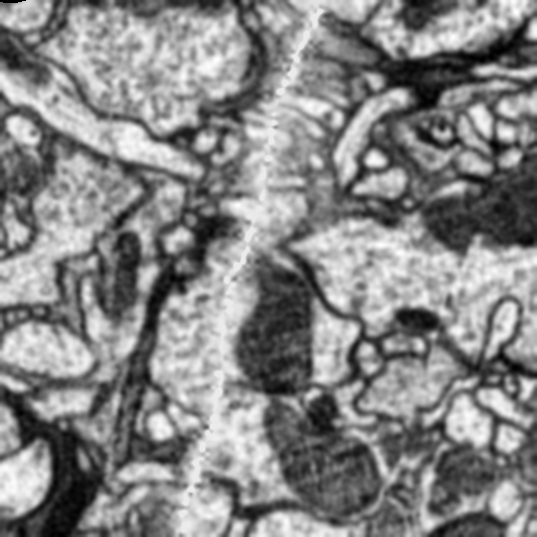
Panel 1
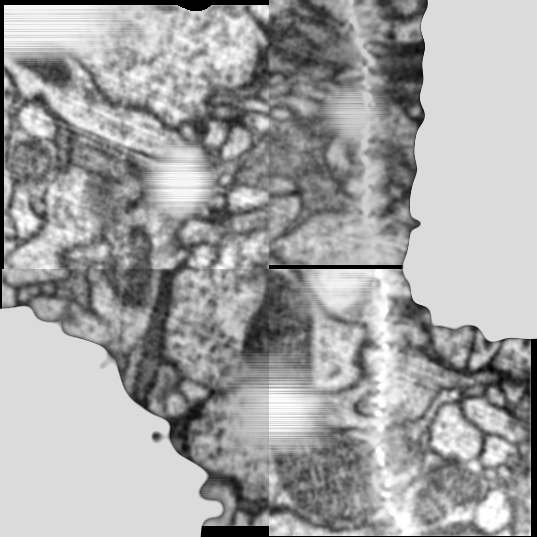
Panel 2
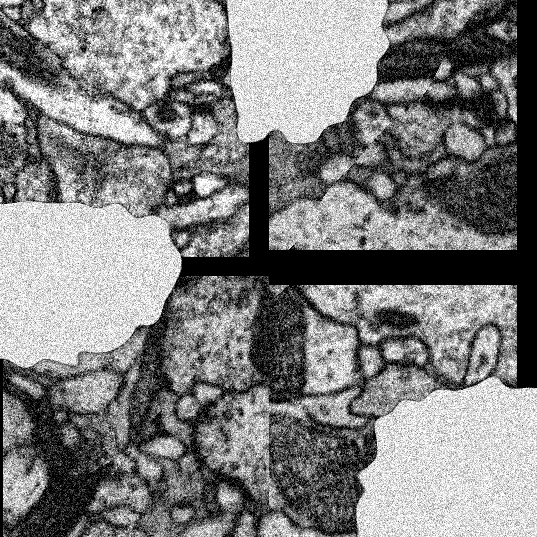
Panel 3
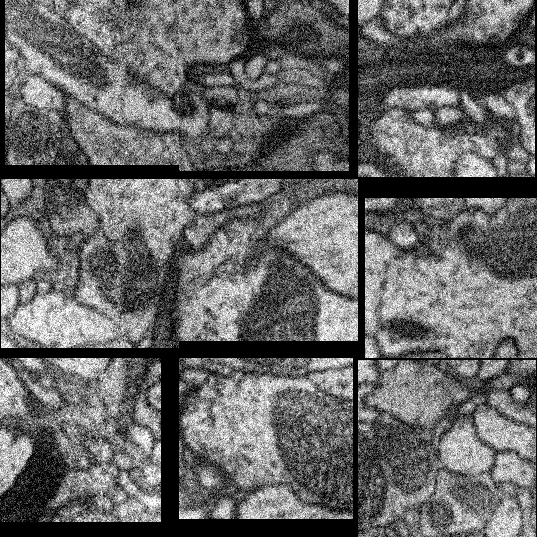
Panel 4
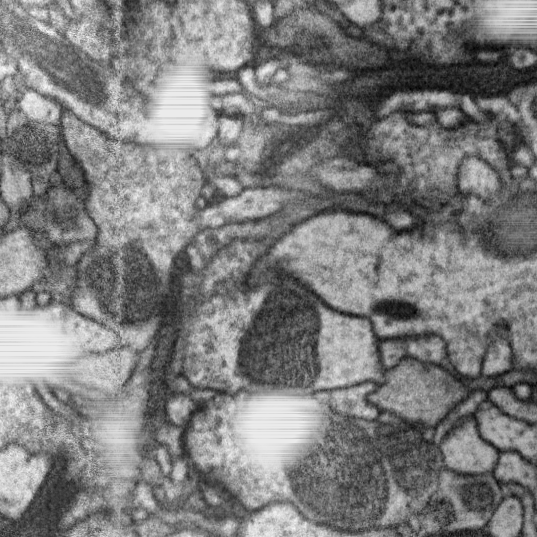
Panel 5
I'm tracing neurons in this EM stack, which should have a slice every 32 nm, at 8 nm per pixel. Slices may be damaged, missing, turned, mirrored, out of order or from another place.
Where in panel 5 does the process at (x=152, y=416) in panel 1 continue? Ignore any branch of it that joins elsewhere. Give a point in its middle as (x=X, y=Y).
(x=180, y=408)

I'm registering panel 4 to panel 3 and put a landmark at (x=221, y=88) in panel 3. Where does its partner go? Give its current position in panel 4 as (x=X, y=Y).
(x=240, y=82)

